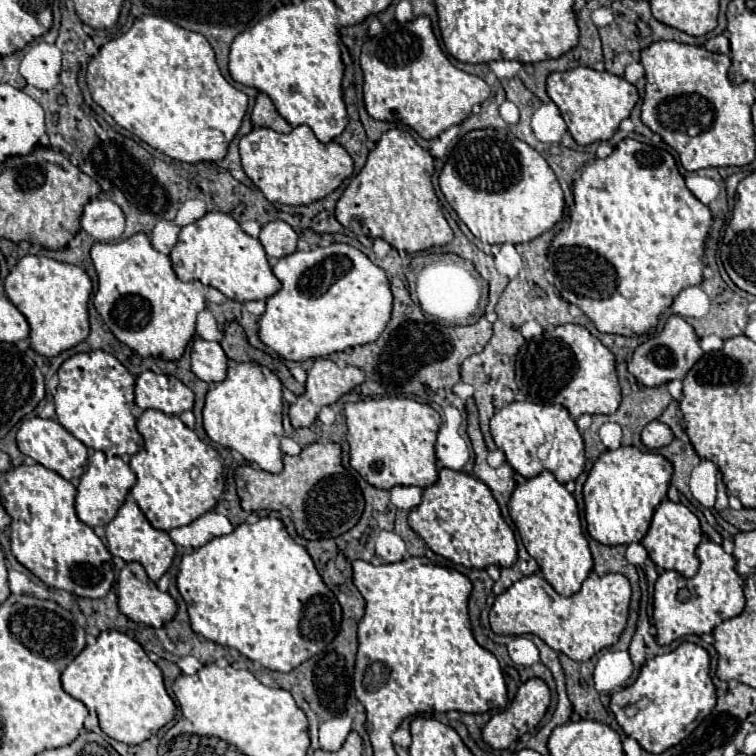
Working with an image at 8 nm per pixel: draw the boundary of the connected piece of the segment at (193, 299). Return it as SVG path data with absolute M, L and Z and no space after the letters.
M134 234L120 242L96 242L90 250L92 264L98 274L98 292L94 294L94 308L98 314L110 314L102 316L108 330L126 346L130 346L134 352L138 352L144 358L156 356L162 360L178 360L186 344L192 340L196 332L196 316L206 308L204 300L204 286L200 282L182 282L172 270L170 258L156 252L148 240L146 234Z

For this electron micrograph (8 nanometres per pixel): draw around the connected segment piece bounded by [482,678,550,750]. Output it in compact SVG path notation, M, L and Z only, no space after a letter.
M540 678L524 682L508 708L494 714L482 730L482 738L496 750L508 748L514 740L536 728L550 704L550 690Z

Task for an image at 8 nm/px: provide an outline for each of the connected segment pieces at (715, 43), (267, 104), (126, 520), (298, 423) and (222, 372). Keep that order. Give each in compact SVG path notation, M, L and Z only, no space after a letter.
M720 34L720 36L716 36L716 38L710 38L710 40L704 44L704 48L710 50L710 52L730 54L730 42L728 42L728 38L726 38L724 34Z
M260 92L256 96L256 102L254 102L250 118L252 118L254 126L266 126L266 128L272 128L272 130L284 132L284 134L292 132L292 126L276 112L272 100L264 92Z
M130 498L120 506L114 520L106 526L106 540L108 540L106 546L112 556L122 558L124 562L140 562L144 566L148 578L152 578L154 582L158 582L160 576L170 568L174 554L176 554L176 546L172 544L168 534L152 528L150 522L146 520L146 516L142 514L142 510L138 508L138 504Z
M316 358L308 370L306 392L290 406L288 416L294 428L310 426L320 408L334 404L340 396L364 382L364 372L354 366L338 368L328 358Z
M194 340L192 344L192 372L208 382L216 384L226 378L228 358L218 342L206 342L206 340Z

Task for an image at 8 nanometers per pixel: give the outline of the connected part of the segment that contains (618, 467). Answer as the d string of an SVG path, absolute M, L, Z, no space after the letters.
M620 446L616 450L602 452L588 474L588 480L586 480L584 492L582 492L584 494L584 518L586 518L588 534L606 546L640 542L644 538L648 526L650 526L650 518L654 514L654 508L666 498L670 478L672 478L672 464L656 452L642 452L634 446Z

